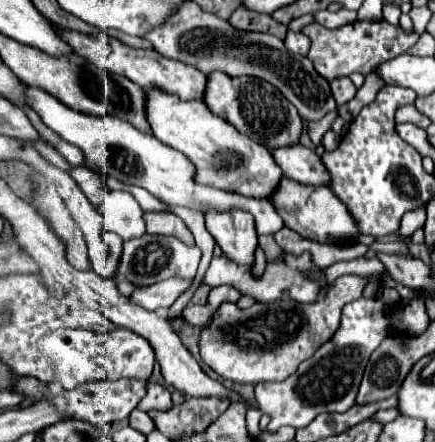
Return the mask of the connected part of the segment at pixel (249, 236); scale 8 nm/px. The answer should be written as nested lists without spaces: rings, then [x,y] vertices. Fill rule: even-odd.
[[[241,210],[231,212],[205,212],[207,230],[221,246],[223,254],[229,256],[235,264],[253,264],[257,250],[257,232],[253,224],[253,216]]]

